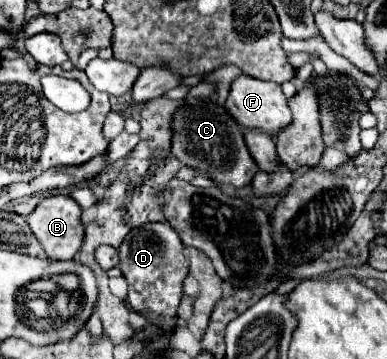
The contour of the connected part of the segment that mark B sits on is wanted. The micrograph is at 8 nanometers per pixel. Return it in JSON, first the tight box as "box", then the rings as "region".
{"box":[26,195,84,261],"region":[[[66,195],[44,197],[36,205],[36,209],[26,217],[26,223],[32,229],[32,233],[36,233],[36,239],[40,241],[40,245],[44,247],[50,259],[68,261],[80,251],[80,245],[84,239],[84,225],[80,221],[80,205],[76,205],[72,197],[66,197]]]}

